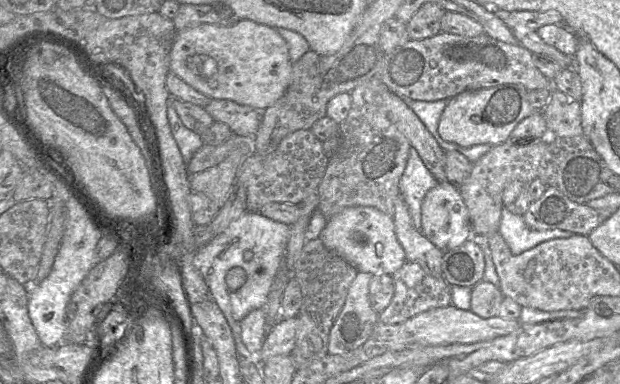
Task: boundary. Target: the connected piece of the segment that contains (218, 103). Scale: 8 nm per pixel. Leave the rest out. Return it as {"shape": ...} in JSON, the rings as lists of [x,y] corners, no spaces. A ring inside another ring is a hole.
{"shape":[[[213,99],[205,110],[214,121],[227,124],[238,136],[256,136],[261,124],[260,111],[231,100]]]}

